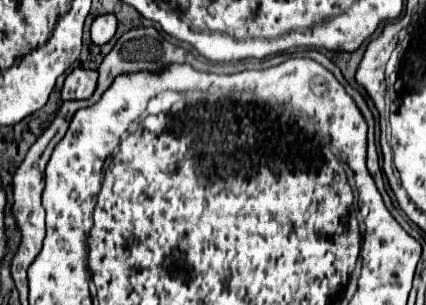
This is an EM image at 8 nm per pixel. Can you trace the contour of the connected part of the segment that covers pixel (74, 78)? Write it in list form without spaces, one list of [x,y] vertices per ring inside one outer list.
[[[75,68],[63,84],[61,98],[63,100],[81,100],[89,98],[97,86],[97,72],[95,70],[85,70],[85,68]]]

